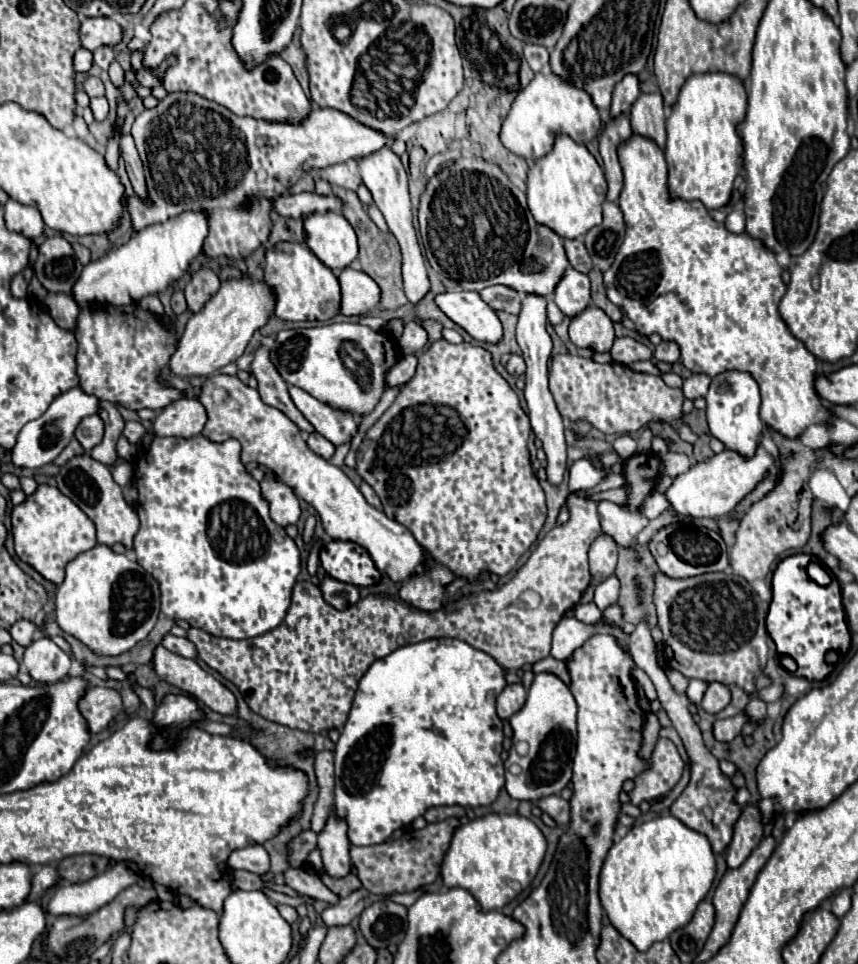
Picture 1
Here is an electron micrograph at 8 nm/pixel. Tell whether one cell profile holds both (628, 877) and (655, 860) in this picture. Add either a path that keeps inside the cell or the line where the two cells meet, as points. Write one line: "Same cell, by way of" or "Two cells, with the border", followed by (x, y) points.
Same cell, by way of (631, 875)

